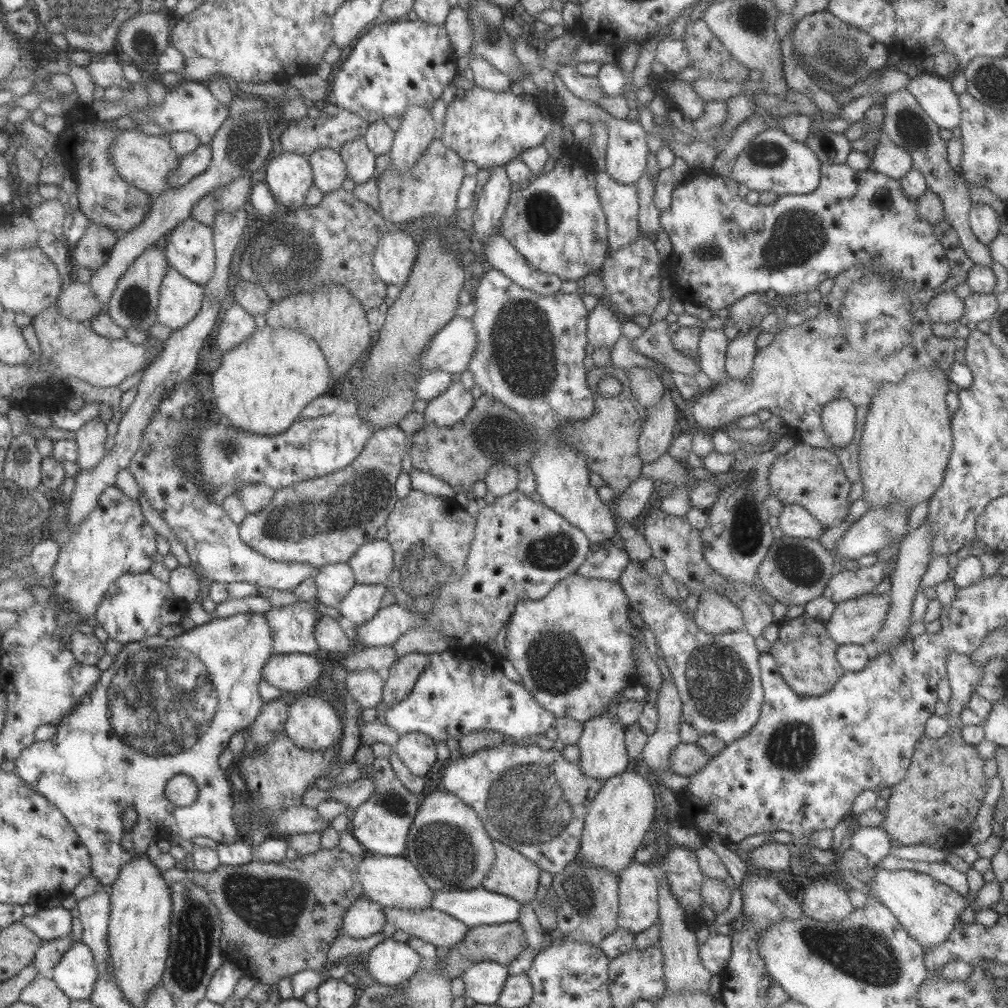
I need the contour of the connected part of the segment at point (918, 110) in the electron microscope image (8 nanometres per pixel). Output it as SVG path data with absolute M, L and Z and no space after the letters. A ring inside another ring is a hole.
M905 88L889 94L882 104L885 117L882 124L884 140L904 148L912 156L914 169L924 175L928 189L935 192L942 200L946 219L956 229L960 245L966 255L972 259L975 265L991 267L993 259L989 246L978 241L969 223L969 212L972 210L973 204L970 199L968 183L959 172L956 172L957 167L952 166L949 162L947 142L940 138L941 129L932 122L916 98Z

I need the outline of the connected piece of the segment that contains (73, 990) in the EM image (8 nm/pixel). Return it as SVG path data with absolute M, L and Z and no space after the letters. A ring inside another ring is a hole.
M76 941L58 961L50 977L71 1000L90 999L99 977L90 947Z

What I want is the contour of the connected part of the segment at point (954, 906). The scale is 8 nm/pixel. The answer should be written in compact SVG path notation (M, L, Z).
M877 868L867 884L875 898L892 911L904 930L922 945L924 951L942 944L960 922L962 912L972 903L972 898L956 892L951 886L912 870Z

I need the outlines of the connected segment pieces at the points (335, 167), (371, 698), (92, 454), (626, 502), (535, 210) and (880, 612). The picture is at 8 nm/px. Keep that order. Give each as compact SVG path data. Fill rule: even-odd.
M324 148L309 156L313 171L313 185L325 195L342 187L347 178L347 167L340 153Z
M347 672L344 693L350 693L361 711L375 708L383 700L383 688L386 677L374 672Z
M100 415L92 420L89 420L79 431L76 431L77 447L78 447L78 458L77 465L80 466L82 471L92 470L107 453L105 448L106 439L109 437L106 433L106 421L104 421Z
M641 475L617 498L617 515L624 520L633 521L642 510L646 508L646 504L650 502L652 494L656 490L652 478Z
M563 145L562 154L555 161L556 164L550 172L534 176L527 188L514 189L504 216L500 219L499 233L522 254L532 268L546 274L555 274L562 280L574 280L581 283L587 274L601 270L604 259L610 252L607 216L596 190L595 165L590 162L588 154L573 145Z
M889 594L863 595L836 605L830 619L824 624L838 646L865 645L882 631L890 609Z

